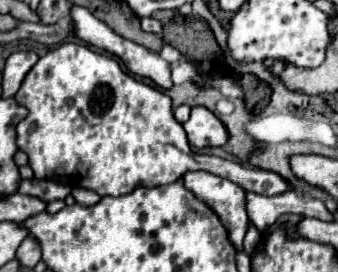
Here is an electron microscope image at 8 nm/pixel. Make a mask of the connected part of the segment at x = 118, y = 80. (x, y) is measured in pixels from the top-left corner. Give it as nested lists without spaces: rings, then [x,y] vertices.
[[[60,44],[48,50],[28,72],[22,88],[16,94],[28,116],[18,124],[18,148],[28,154],[30,168],[40,180],[54,180],[68,186],[88,188],[100,196],[124,196],[138,186],[164,186],[178,180],[188,170],[206,170],[240,184],[248,192],[276,196],[286,192],[286,180],[268,170],[256,170],[224,158],[198,154],[190,148],[182,124],[172,114],[172,100],[162,90],[136,80],[120,68],[114,58],[92,52],[84,44]]]

